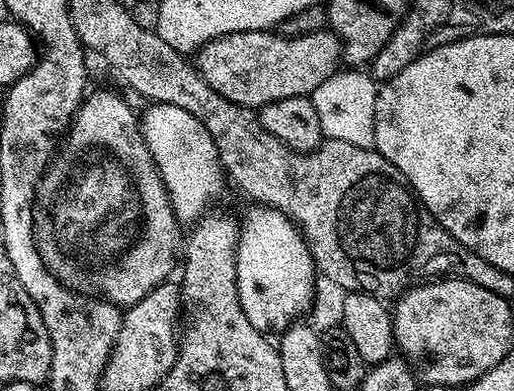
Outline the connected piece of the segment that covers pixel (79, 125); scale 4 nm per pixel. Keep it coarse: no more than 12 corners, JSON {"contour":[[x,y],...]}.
{"contour":[[113,91],[86,94],[33,226],[71,291],[124,309],[182,224]]}

